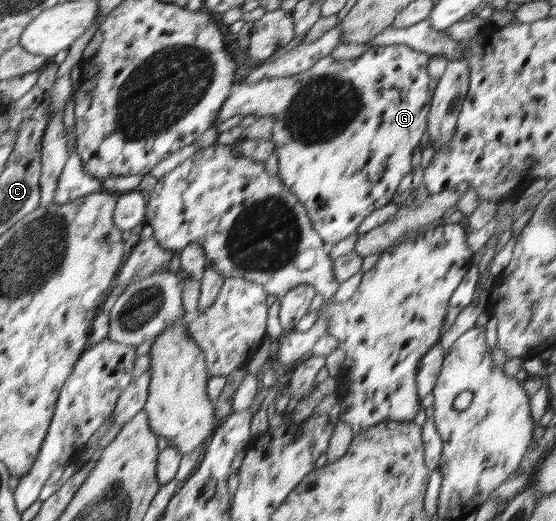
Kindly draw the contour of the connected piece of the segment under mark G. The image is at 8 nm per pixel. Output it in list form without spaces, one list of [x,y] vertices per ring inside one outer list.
[[[391,45],[387,47],[378,47],[370,49],[365,54],[353,58],[351,60],[335,61],[330,55],[322,57],[313,67],[302,71],[302,73],[295,75],[288,75],[287,77],[272,77],[265,78],[257,83],[242,83],[238,90],[229,94],[228,98],[219,113],[216,115],[216,125],[235,117],[235,115],[258,115],[273,116],[276,120],[272,127],[272,134],[270,139],[275,142],[274,153],[278,157],[278,176],[283,182],[283,185],[293,194],[297,196],[299,203],[305,206],[307,215],[312,221],[313,229],[323,239],[325,247],[339,243],[341,239],[347,239],[349,235],[359,227],[359,224],[372,211],[378,210],[380,207],[391,203],[393,195],[396,193],[399,181],[413,171],[415,162],[417,160],[419,139],[423,137],[425,131],[425,121],[428,119],[428,111],[430,110],[430,103],[432,96],[429,93],[429,81],[431,76],[427,73],[427,64],[430,55],[424,51],[415,51],[411,47],[405,45]]]

